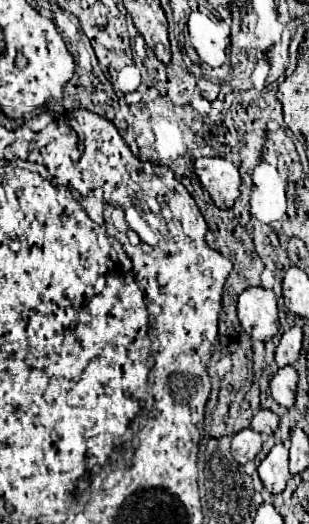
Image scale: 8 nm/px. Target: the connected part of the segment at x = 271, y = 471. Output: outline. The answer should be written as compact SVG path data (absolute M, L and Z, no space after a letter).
M276 444L268 456L262 460L262 464L258 466L258 474L260 480L264 484L264 488L270 494L280 494L286 488L286 482L290 480L290 472L288 472L288 448L284 444Z

